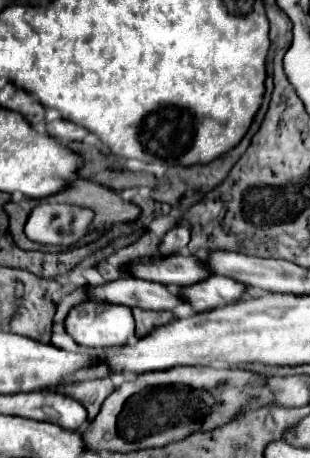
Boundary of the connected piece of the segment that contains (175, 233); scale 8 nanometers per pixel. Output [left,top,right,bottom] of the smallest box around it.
[160,223,190,255]

